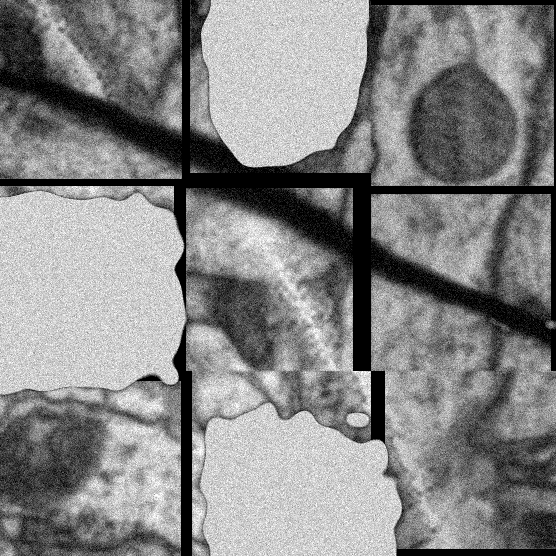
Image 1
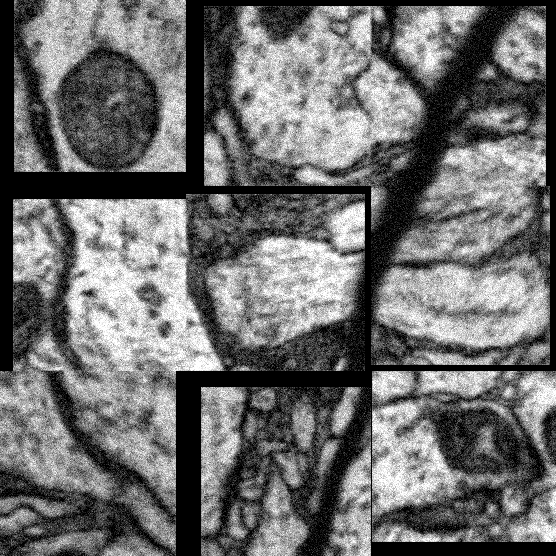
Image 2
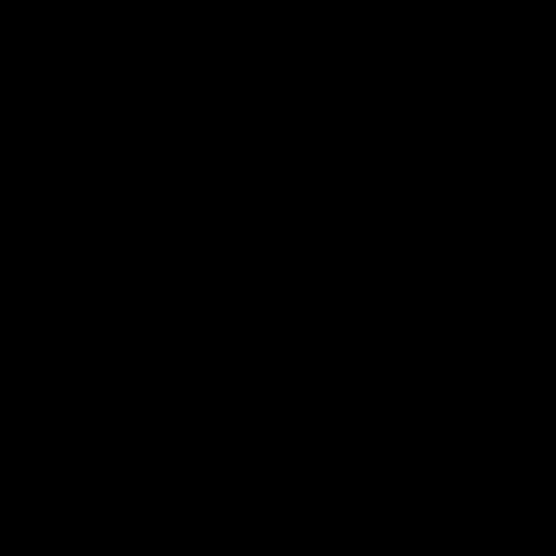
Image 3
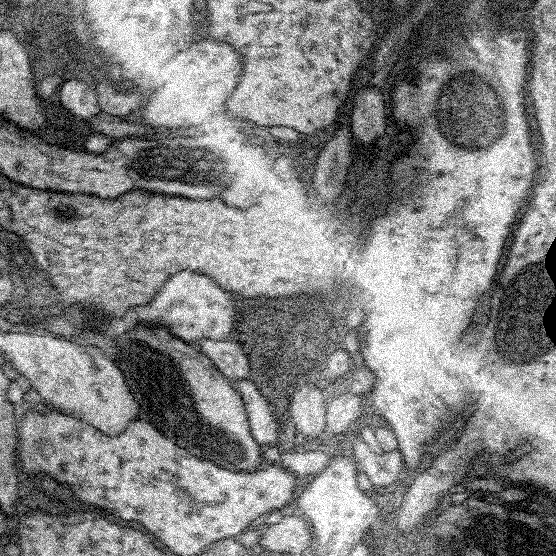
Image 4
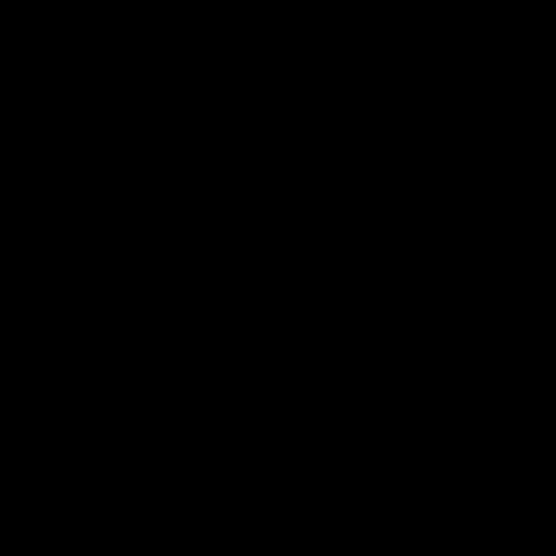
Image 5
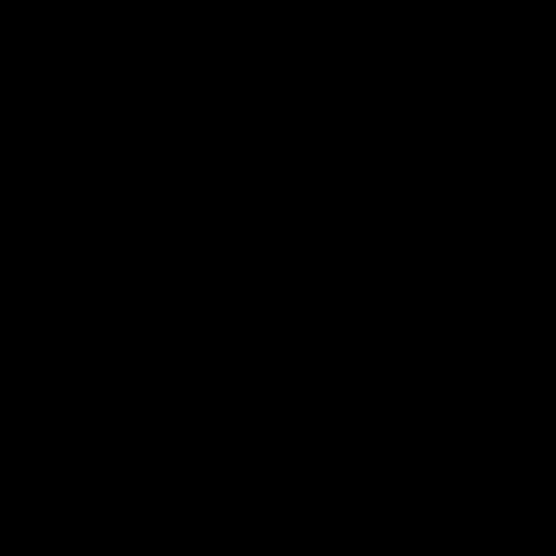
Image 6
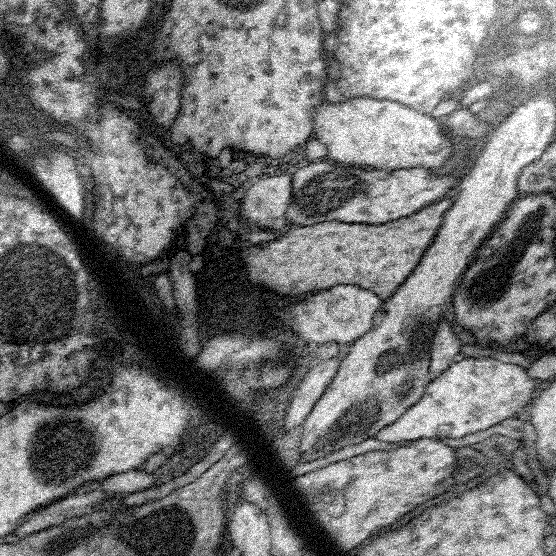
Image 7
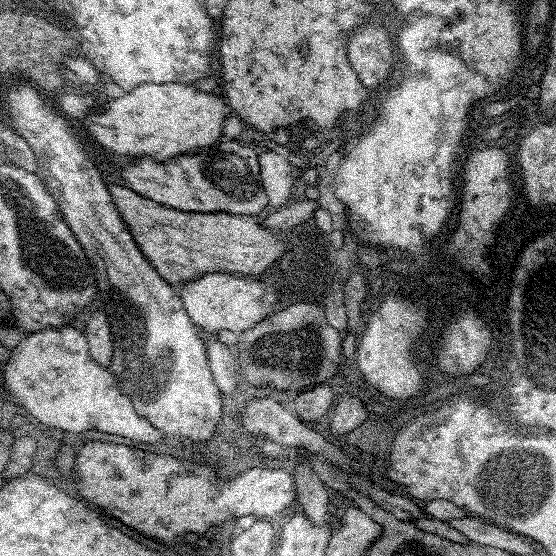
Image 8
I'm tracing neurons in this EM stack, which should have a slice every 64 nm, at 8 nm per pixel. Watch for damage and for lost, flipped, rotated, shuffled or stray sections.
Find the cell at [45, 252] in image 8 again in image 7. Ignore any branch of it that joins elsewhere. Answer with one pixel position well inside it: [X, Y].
[506, 284]

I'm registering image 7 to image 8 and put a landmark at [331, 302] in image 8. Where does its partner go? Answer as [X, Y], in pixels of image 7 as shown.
[192, 330]

